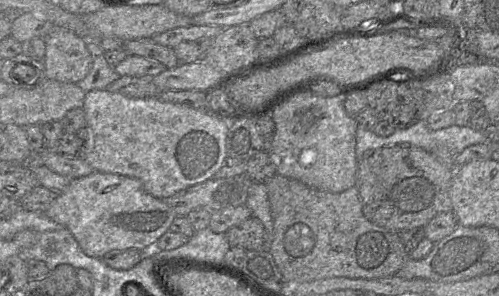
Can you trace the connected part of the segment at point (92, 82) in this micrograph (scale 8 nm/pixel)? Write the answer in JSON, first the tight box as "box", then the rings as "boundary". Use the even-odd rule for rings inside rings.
{"box":[77,40,120,93],"boundary":[[[87,40],[87,47],[92,57],[92,67],[88,75],[77,84],[85,93],[106,89],[120,76],[108,64],[104,56],[105,51],[98,40]]]}

